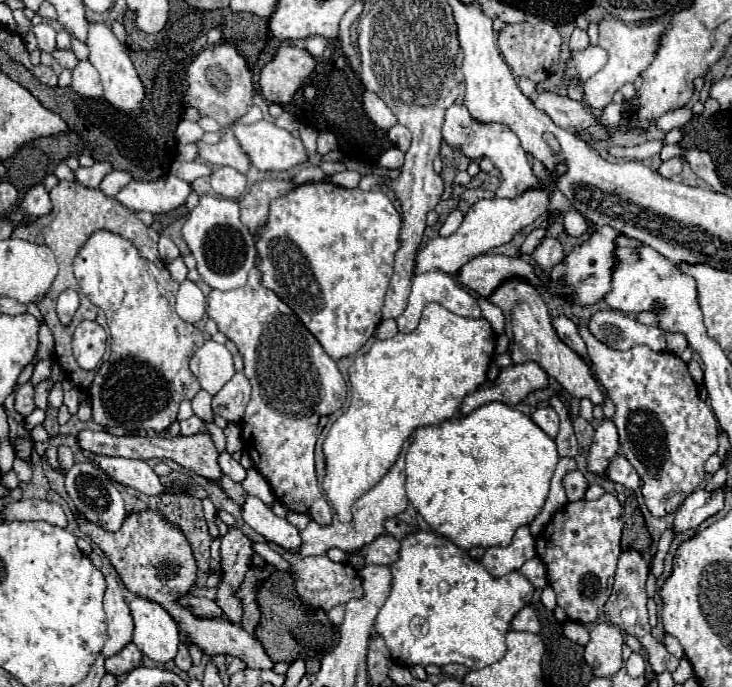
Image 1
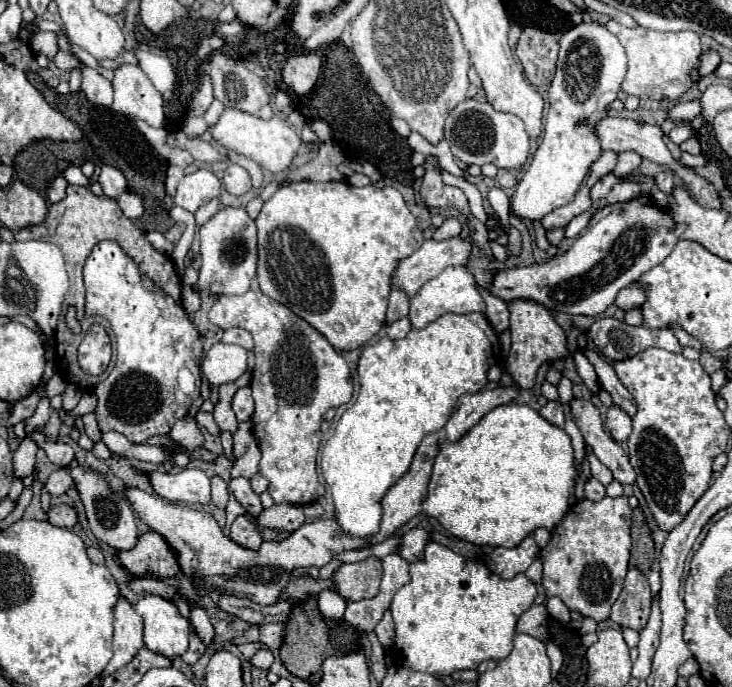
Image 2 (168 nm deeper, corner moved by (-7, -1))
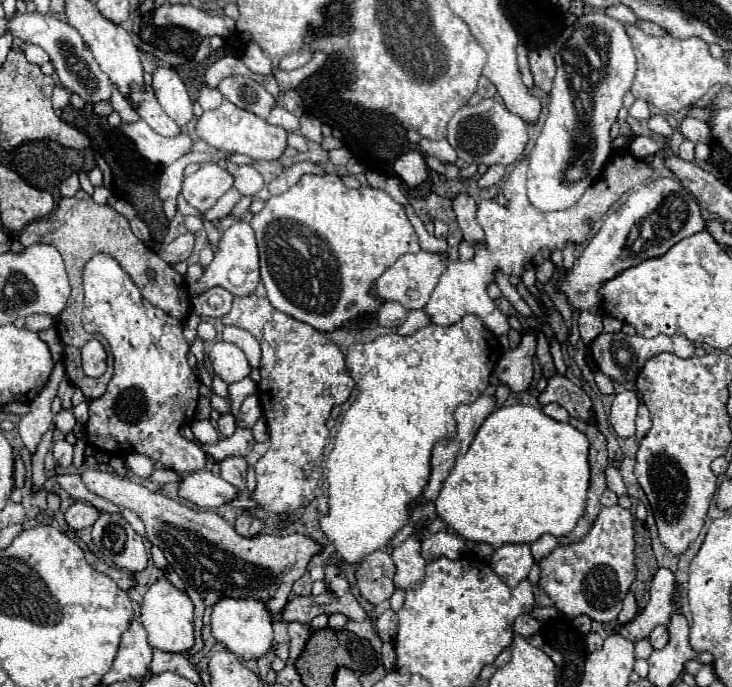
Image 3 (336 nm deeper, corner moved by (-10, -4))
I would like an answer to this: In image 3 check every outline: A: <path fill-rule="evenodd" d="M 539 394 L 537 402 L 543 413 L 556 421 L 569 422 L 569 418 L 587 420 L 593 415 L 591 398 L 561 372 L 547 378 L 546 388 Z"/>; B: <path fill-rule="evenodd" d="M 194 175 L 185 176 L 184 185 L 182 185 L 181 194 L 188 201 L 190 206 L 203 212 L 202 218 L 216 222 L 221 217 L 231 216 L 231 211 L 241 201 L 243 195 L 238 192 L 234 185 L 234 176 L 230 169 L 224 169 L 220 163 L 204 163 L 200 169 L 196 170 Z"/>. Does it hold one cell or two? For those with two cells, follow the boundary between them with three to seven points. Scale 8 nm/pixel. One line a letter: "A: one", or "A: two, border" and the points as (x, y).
A: two, border (541, 406), (548, 402), (557, 402), (570, 417)
B: two, border (232, 188), (209, 209), (203, 212)

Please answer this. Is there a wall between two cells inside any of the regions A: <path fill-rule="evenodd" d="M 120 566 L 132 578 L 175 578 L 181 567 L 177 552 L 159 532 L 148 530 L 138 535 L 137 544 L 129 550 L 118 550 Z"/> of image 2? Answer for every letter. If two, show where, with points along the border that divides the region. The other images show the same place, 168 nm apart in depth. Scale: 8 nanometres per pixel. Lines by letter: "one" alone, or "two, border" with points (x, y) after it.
A: one

